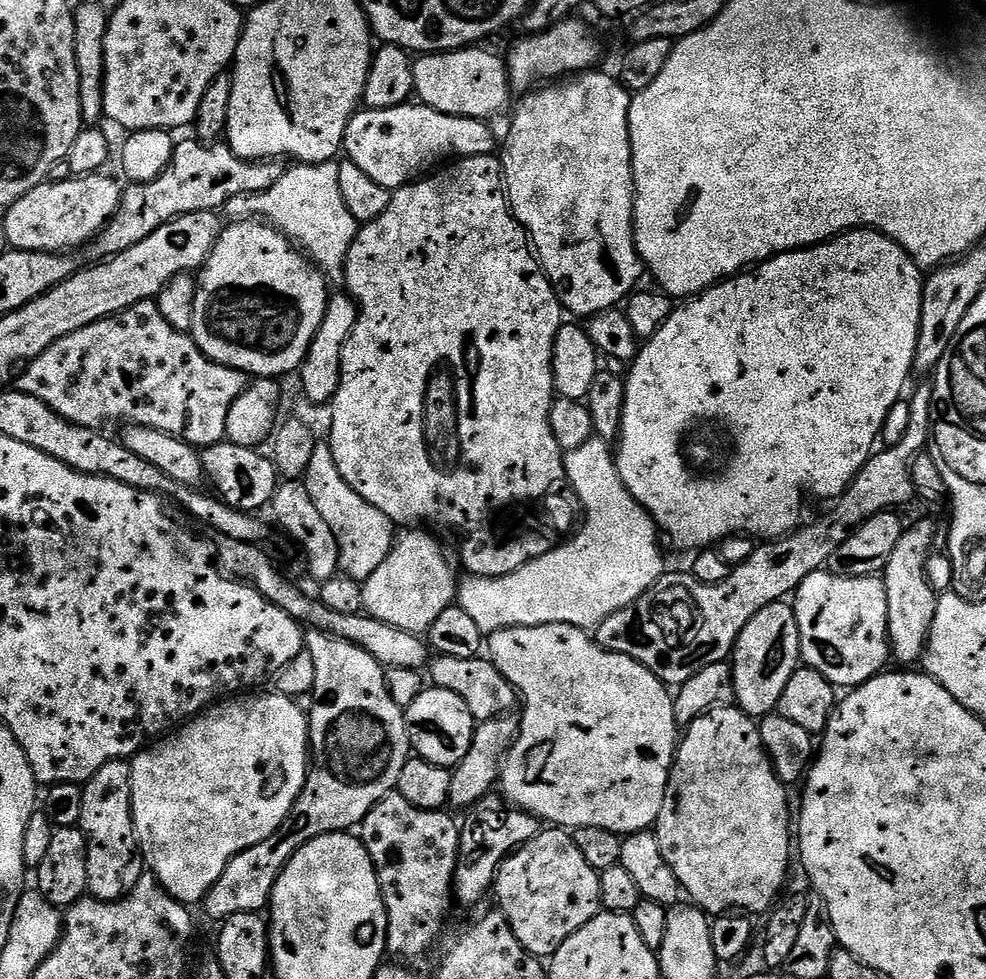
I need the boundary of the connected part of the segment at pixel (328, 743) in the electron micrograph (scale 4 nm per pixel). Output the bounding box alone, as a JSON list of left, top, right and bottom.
[202,631,410,922]

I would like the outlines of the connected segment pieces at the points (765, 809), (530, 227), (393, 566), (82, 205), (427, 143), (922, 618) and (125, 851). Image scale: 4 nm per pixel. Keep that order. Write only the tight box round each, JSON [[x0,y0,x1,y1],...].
[[654,707,794,914],[502,70,645,318],[362,530,458,634],[2,174,122,254],[343,102,498,192],[882,520,938,666],[79,760,145,900]]

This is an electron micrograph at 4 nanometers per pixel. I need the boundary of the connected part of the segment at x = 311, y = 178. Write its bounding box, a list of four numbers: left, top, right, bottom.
[222,163,358,281]

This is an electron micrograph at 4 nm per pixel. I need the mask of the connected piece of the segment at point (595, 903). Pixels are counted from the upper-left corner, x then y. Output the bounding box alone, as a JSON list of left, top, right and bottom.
[494,826,600,958]

